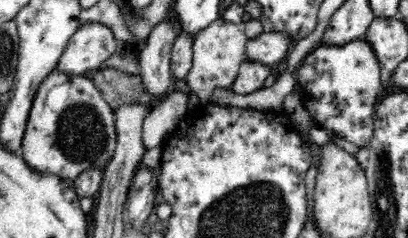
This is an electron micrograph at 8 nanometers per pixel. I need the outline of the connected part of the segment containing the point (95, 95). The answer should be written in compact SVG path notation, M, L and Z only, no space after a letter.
M54 69L43 78L35 94L21 144L20 154L37 174L70 179L88 170L104 170L117 145L115 110L103 98L93 80L84 75L67 75Z

